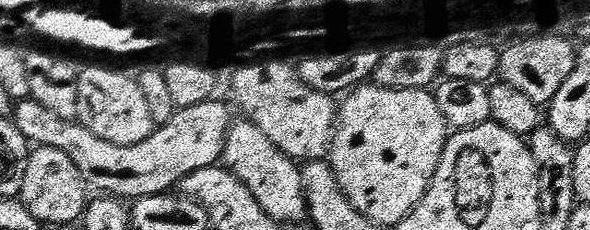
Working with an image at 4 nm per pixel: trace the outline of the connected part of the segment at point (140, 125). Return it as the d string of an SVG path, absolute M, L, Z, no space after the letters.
M90 65L77 74L78 80L78 115L77 121L96 139L108 139L108 143L120 143L120 147L132 147L132 143L144 143L148 135L152 135L156 122L152 119L152 111L148 111L148 99L144 99L144 91L140 91L137 76L129 77L126 73L117 73L114 69L101 69L98 65Z

